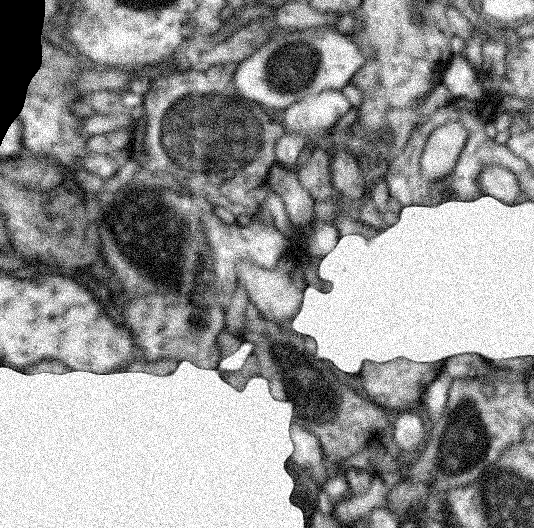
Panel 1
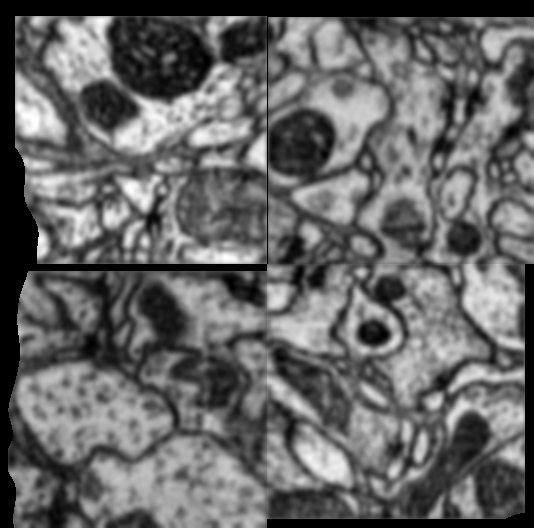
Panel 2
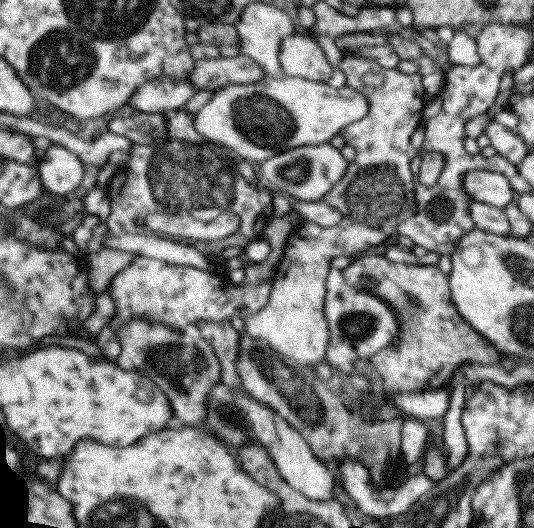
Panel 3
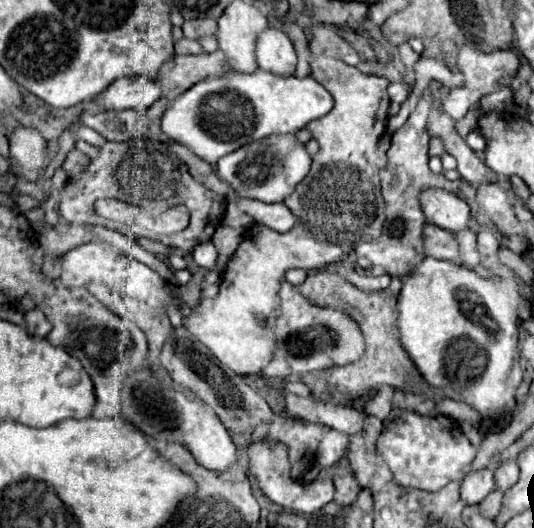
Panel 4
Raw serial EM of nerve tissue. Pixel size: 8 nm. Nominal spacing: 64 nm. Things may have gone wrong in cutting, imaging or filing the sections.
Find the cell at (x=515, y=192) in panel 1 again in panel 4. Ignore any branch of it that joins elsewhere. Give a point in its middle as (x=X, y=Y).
(x=444, y=208)

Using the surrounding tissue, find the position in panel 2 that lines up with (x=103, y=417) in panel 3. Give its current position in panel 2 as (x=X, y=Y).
(x=118, y=430)

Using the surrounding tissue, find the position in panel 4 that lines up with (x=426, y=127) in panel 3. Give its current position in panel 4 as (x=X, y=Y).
(x=391, y=137)

